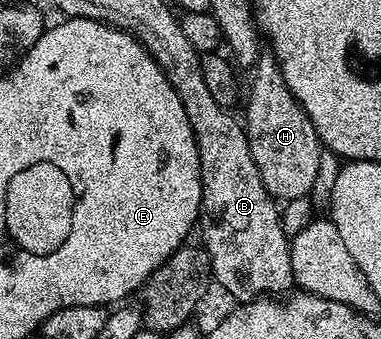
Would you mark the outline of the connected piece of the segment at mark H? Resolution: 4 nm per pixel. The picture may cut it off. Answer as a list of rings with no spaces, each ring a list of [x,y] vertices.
[[[261,54],[252,73],[252,92],[249,95],[247,92],[246,95],[246,130],[254,165],[258,165],[258,173],[273,199],[287,201],[308,195],[318,174],[319,157],[322,152],[318,133],[302,105],[290,91],[290,85],[284,80],[275,55]]]

